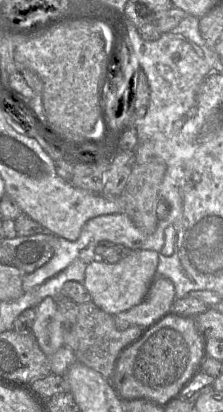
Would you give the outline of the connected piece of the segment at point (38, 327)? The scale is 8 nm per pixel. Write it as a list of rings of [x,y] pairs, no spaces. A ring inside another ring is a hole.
[[[46,297],[36,307],[32,333],[46,356],[53,355],[64,346],[61,315],[54,298]]]

